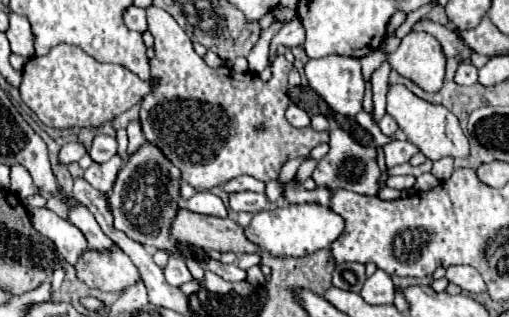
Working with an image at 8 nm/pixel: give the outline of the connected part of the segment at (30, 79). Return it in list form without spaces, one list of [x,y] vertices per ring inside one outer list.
[[[58,44],[44,56],[32,56],[24,70],[22,70],[22,84],[20,84],[20,96],[24,104],[40,118],[44,126],[52,128],[100,128],[102,124],[114,120],[122,112],[126,112],[130,106],[138,104],[148,92],[150,82],[140,80],[136,74],[126,70],[118,64],[102,64],[94,58],[90,58],[82,48],[70,46],[70,44]]]

